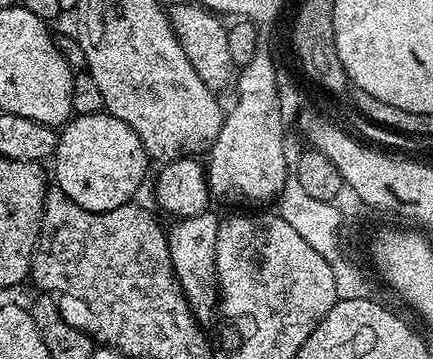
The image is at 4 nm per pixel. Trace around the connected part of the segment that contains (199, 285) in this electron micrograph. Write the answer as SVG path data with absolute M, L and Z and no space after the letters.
M208 209L188 219L175 219L172 227L166 228L171 267L175 270L180 287L183 288L183 295L187 298L193 317L204 329L210 328L215 315L217 317L217 233L221 219L220 216L215 216L213 211Z

